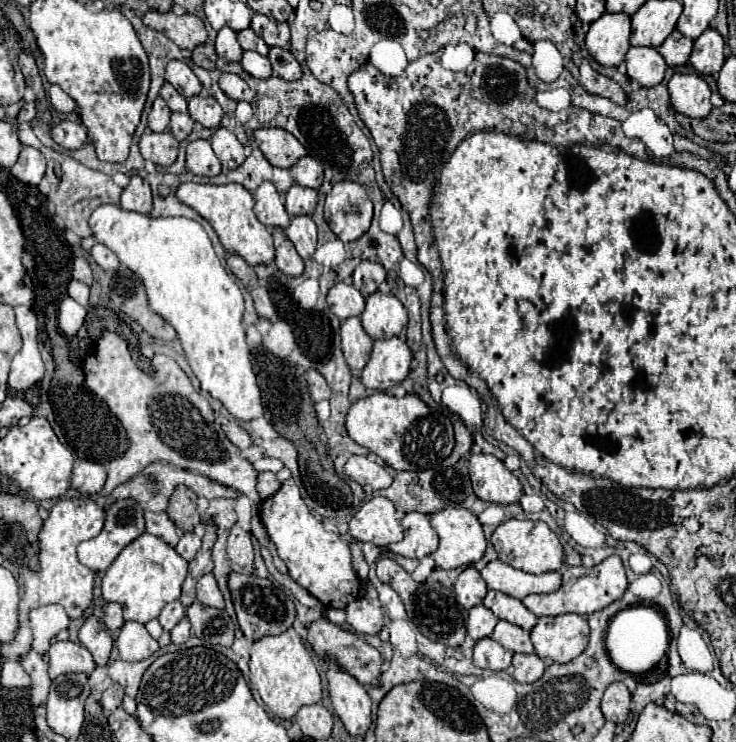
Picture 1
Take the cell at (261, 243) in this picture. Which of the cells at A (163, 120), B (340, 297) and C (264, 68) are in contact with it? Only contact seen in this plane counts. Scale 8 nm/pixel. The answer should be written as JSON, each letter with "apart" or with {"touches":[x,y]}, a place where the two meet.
{"A":"apart","B":"apart","C":"apart"}

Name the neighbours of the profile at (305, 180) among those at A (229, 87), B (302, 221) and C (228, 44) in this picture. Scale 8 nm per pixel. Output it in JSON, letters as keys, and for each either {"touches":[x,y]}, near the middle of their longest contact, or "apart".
{"A":"apart","B":"apart","C":"apart"}

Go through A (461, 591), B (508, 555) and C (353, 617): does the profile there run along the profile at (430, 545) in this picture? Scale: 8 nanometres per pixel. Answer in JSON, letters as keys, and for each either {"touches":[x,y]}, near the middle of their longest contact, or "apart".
{"A":"apart","B":"apart","C":"apart"}

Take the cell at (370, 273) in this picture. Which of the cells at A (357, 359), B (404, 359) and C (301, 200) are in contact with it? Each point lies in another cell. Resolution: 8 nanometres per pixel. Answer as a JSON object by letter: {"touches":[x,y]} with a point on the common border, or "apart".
{"A":"apart","B":"apart","C":"apart"}

